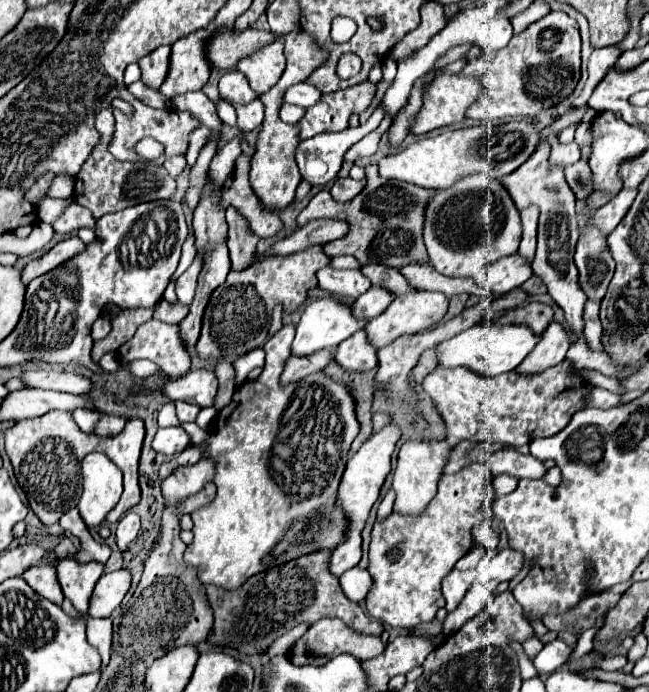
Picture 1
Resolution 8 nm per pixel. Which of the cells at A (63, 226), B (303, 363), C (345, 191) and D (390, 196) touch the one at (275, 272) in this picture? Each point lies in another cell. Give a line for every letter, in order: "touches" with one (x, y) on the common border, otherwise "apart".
A: apart
B: apart
C: apart
D: touches (325, 252)

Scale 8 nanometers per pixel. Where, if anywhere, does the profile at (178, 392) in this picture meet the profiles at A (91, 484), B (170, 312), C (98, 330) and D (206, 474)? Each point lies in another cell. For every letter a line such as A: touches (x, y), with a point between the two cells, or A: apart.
A: apart
B: apart
C: apart
D: apart

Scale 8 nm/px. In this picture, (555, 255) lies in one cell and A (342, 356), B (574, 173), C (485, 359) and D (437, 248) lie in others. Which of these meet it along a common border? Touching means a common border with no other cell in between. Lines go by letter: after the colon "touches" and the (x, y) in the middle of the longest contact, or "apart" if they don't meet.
A: apart
B: touches (569, 185)
C: apart
D: touches (509, 194)

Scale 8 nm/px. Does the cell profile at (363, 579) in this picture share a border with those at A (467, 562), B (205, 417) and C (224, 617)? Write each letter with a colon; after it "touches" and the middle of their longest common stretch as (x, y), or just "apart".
A: apart
B: apart
C: touches (344, 592)

